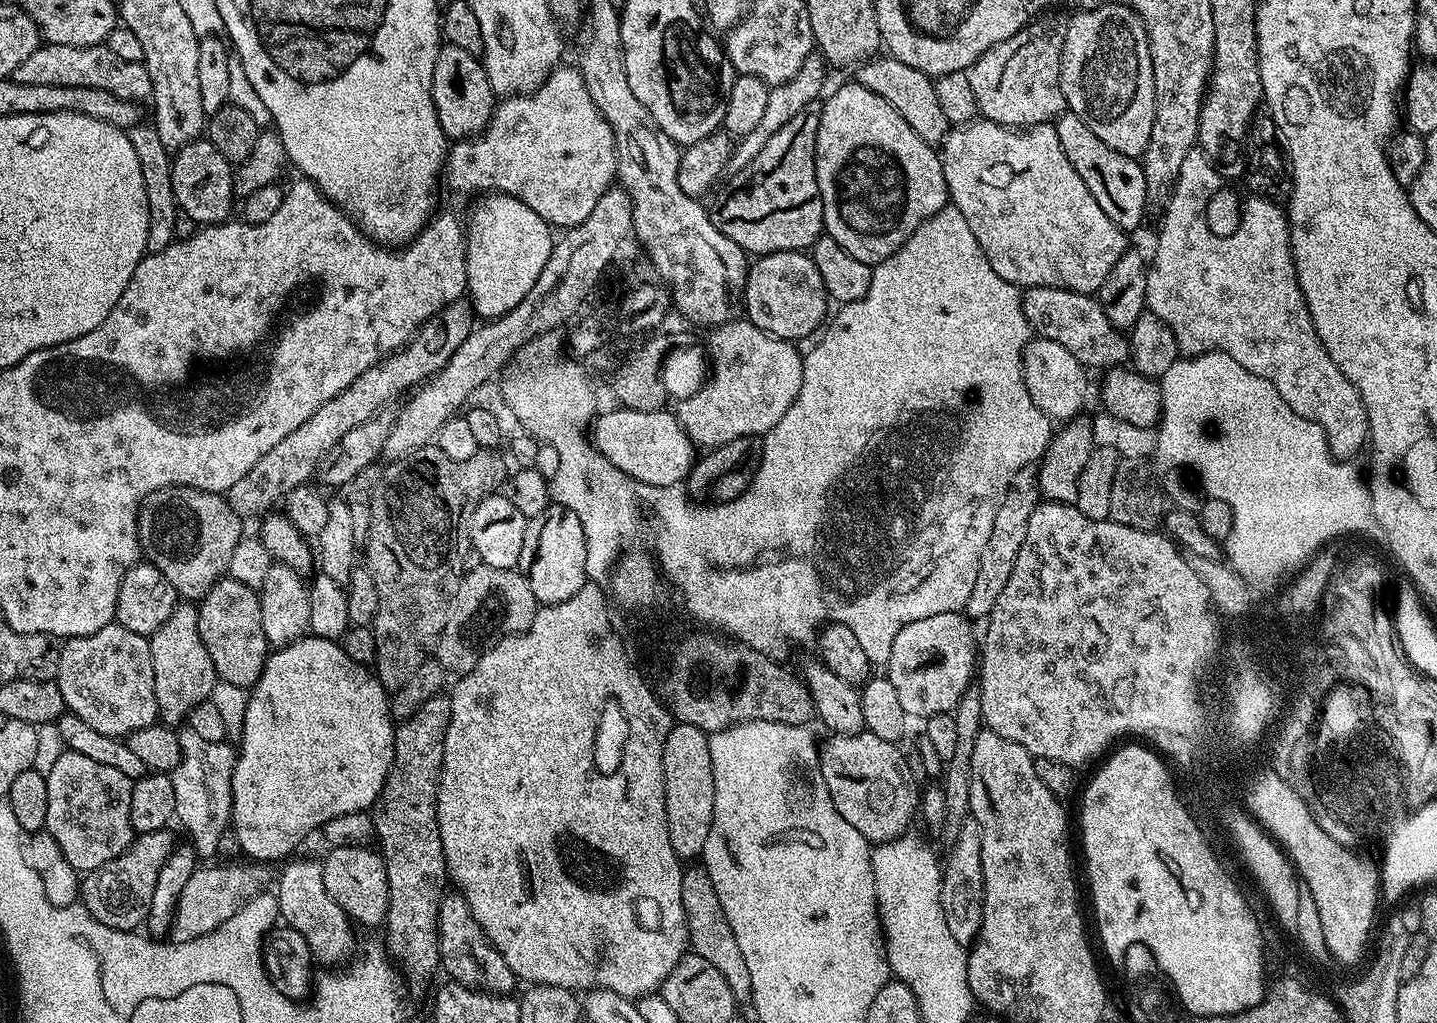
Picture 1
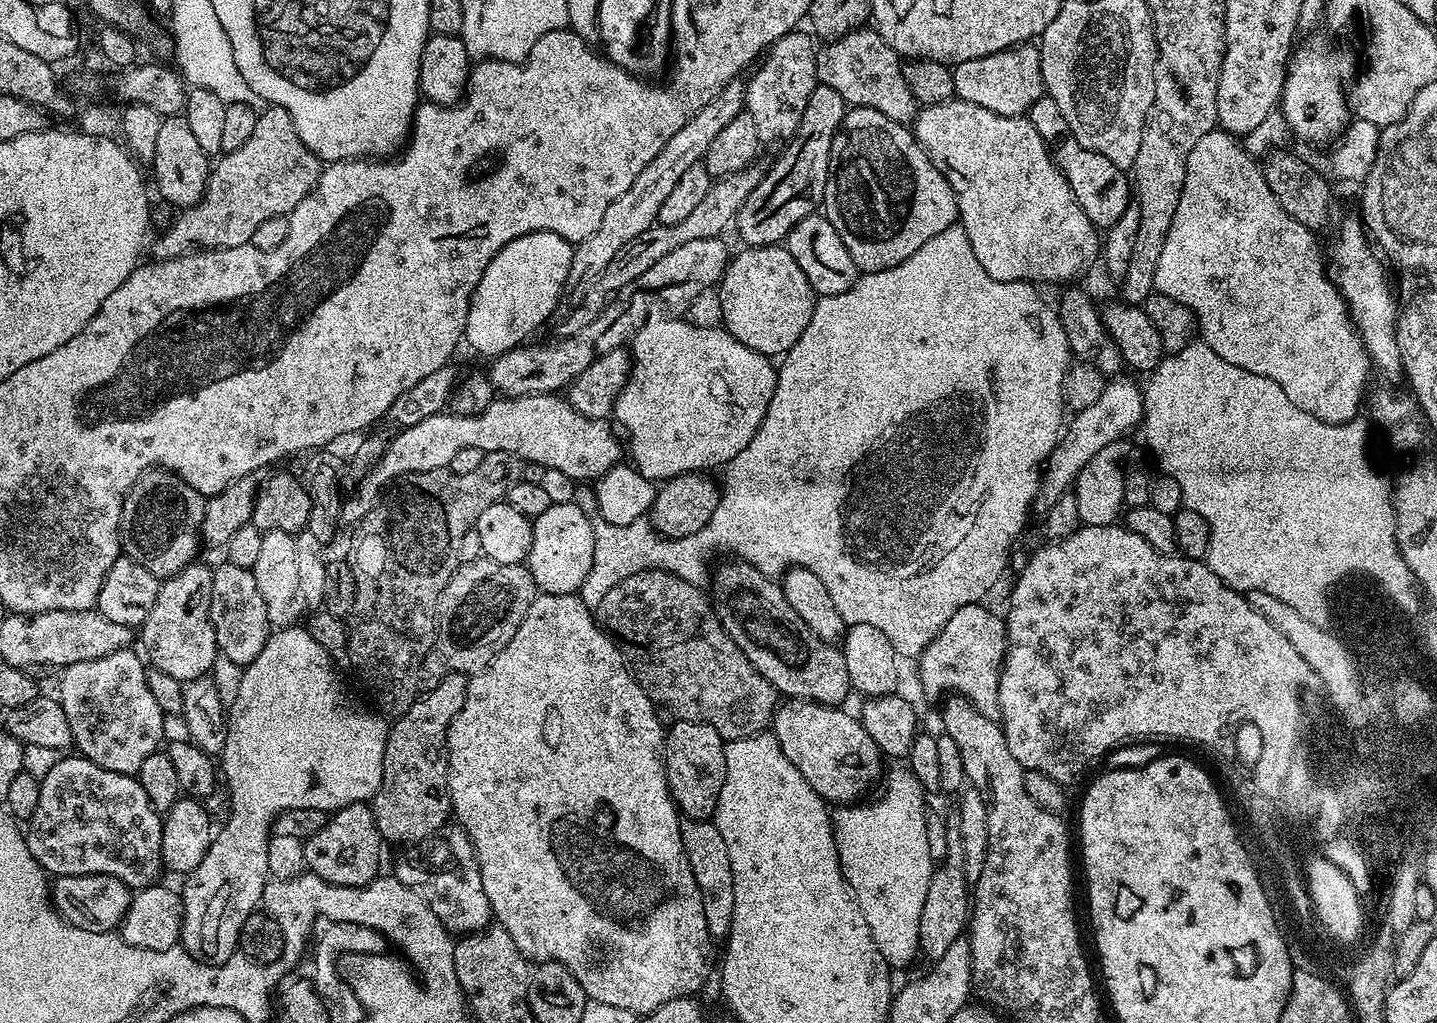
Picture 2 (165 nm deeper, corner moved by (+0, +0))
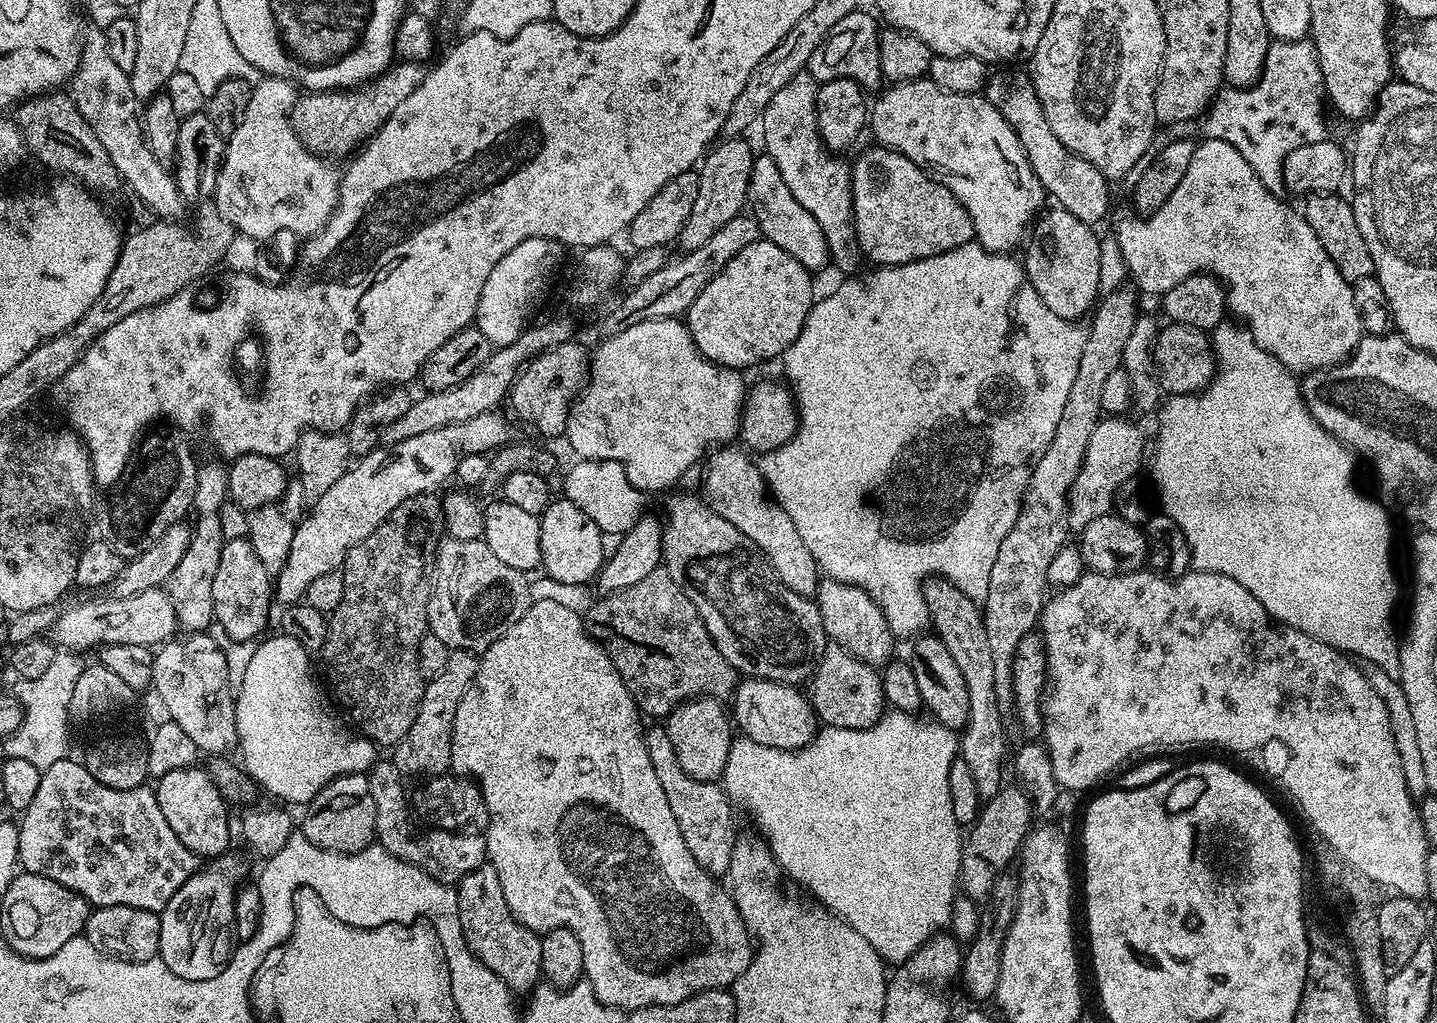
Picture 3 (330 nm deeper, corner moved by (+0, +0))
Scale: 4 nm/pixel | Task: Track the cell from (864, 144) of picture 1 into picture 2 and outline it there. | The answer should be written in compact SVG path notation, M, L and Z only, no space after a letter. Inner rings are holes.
M859 106L845 111L838 134L834 134L822 212L834 230L838 230L838 238L846 242L846 250L850 250L850 258L854 258L861 273L890 270L906 262L906 258L926 246L934 234L942 234L942 230L953 227L960 214L950 182L946 182L934 162L930 162L916 141L913 129L890 122L890 118L878 114L878 110Z

